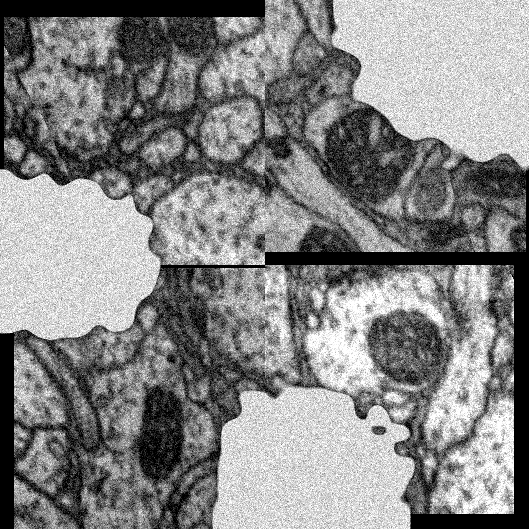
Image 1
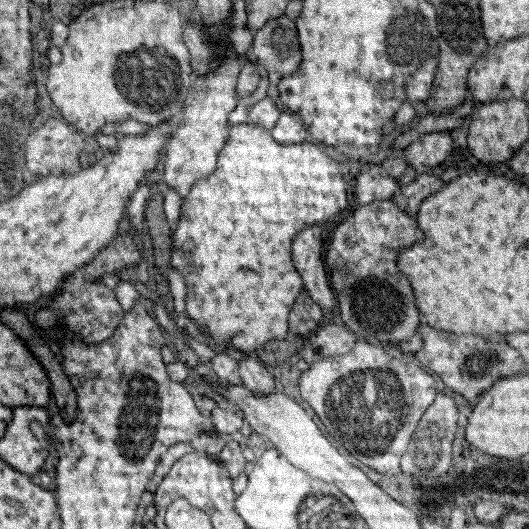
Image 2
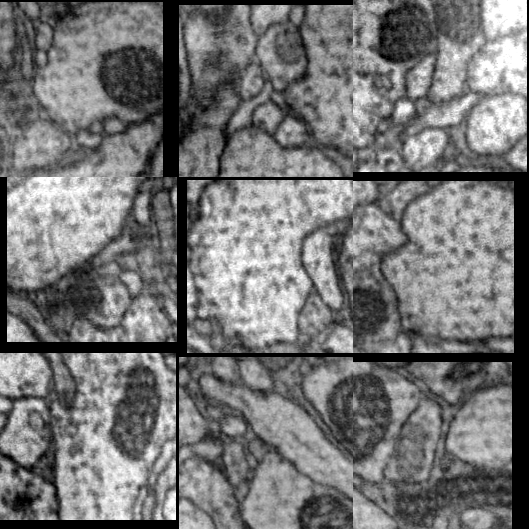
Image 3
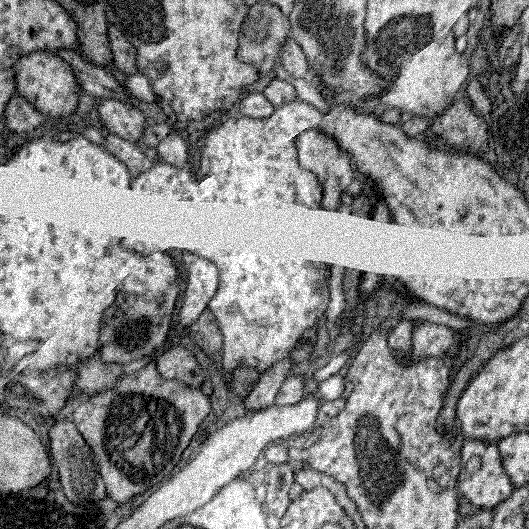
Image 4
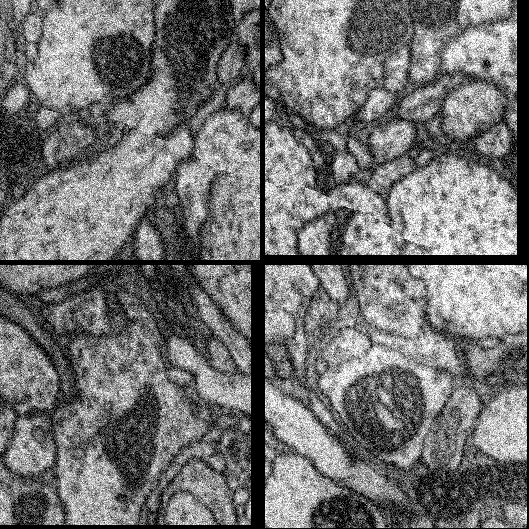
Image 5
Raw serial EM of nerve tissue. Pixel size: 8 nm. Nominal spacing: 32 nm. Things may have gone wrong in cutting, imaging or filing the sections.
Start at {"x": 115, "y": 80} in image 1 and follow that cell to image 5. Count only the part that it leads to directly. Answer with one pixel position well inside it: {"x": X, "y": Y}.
{"x": 337, "y": 28}

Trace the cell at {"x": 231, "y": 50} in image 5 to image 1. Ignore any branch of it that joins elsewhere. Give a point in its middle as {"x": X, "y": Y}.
{"x": 503, "y": 352}

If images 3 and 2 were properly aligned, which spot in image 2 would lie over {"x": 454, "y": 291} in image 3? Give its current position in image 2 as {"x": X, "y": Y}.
{"x": 469, "y": 286}

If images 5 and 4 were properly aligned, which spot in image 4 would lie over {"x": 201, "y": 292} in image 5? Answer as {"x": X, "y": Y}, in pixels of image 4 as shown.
{"x": 312, "y": 326}

